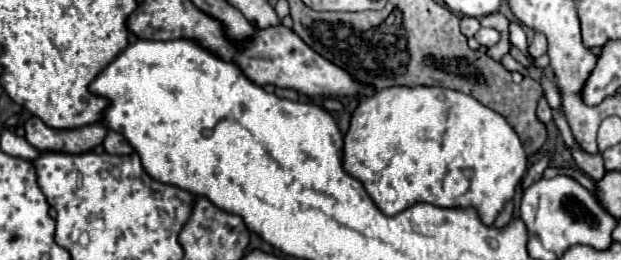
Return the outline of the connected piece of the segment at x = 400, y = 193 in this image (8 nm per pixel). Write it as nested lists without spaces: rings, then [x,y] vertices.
[[[392,86],[392,88],[384,88],[384,90],[376,92],[372,98],[364,98],[360,102],[360,106],[356,108],[356,114],[352,114],[352,126],[350,126],[348,134],[344,136],[344,170],[364,184],[364,188],[372,196],[374,204],[386,216],[396,216],[396,214],[404,212],[406,208],[410,208],[412,204],[426,202],[426,204],[432,204],[432,206],[438,206],[438,208],[476,208],[480,218],[486,222],[486,226],[492,226],[496,216],[504,210],[506,202],[510,202],[514,198],[516,188],[520,186],[520,182],[522,182],[522,178],[526,174],[526,168],[528,168],[528,158],[526,158],[522,142],[516,136],[516,132],[512,130],[512,126],[508,126],[508,122],[504,122],[504,118],[500,114],[496,114],[494,110],[482,106],[472,96],[460,94],[460,92],[448,90],[448,88],[426,88],[426,86],[416,86],[416,88]]]

